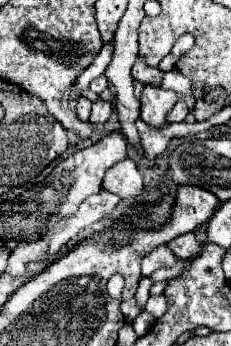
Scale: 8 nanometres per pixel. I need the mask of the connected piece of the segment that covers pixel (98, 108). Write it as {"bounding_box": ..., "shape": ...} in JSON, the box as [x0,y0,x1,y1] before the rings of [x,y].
{"bounding_box":[89,100,113,124],"shape":[[[97,100],[97,102],[93,104],[93,110],[91,110],[91,118],[89,118],[89,122],[93,122],[93,124],[105,124],[111,112],[113,112],[111,102]]]}

